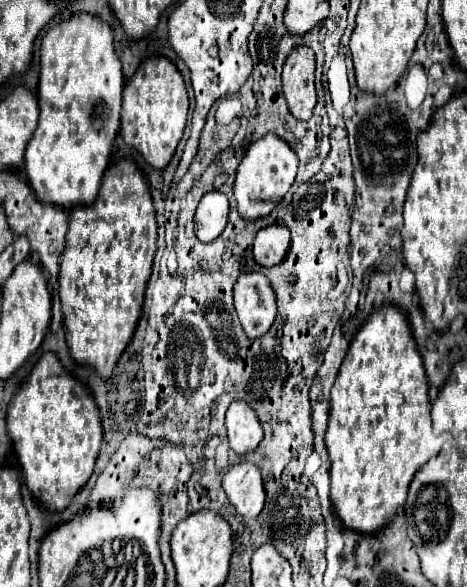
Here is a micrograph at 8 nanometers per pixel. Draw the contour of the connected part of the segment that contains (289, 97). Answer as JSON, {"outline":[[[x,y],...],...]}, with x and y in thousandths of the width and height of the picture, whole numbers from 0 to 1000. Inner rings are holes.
{"outline":[[[664,80],[630,83],[608,107],[608,121],[604,121],[608,169],[617,175],[621,193],[638,206],[664,203],[677,179],[672,114],[677,107]]]}

